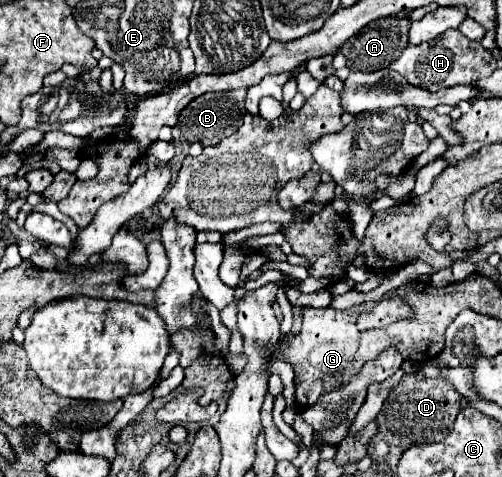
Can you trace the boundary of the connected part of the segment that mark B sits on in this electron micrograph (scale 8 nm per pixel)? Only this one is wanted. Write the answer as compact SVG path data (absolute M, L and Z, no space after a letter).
M230 90L230 92L206 92L200 98L192 100L178 118L178 124L172 128L174 140L180 142L200 142L202 146L214 146L222 138L230 136L238 130L244 118L244 94L246 90Z

